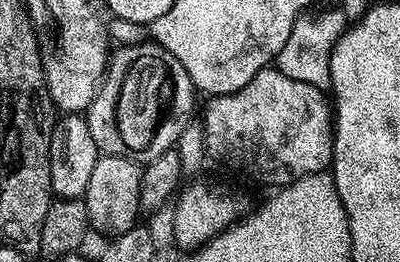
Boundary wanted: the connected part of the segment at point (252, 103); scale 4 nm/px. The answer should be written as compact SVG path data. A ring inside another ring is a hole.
M268 66L261 69L241 90L229 96L210 97L206 102L207 109L203 112L201 125L207 137L207 156L212 161L215 159L223 164L232 164L235 168L248 168L253 179L274 186L292 184L309 174L324 171L332 163L335 125L333 108L324 89L309 86L309 82L297 82L297 78L281 74L278 67Z

